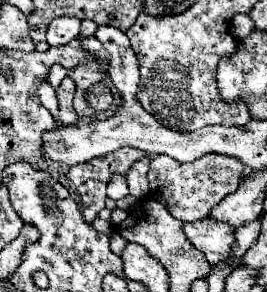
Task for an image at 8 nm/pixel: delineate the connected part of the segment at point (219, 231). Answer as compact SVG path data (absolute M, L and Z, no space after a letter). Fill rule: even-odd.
M208 216L198 222L184 224L182 230L184 230L188 242L206 254L206 258L212 266L218 266L222 262L234 264L234 266L244 264L242 258L232 260L232 246L236 242L236 238L234 238L232 226L228 226L226 222L216 222L214 218Z

